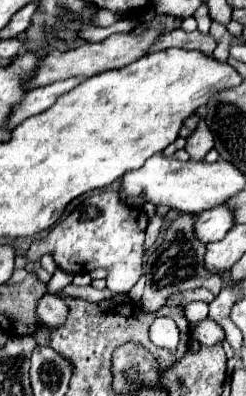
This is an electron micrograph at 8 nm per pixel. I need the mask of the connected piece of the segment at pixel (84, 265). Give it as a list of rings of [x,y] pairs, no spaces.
[[[102,191],[102,193],[94,193],[90,197],[86,197],[62,223],[58,223],[46,239],[42,241],[34,241],[30,251],[28,251],[28,259],[30,261],[38,261],[42,253],[52,251],[54,253],[54,261],[56,265],[66,271],[66,273],[90,273],[94,269],[108,269],[108,289],[112,293],[128,293],[134,283],[140,279],[142,275],[142,245],[144,245],[144,233],[148,227],[148,215],[142,207],[130,207],[126,205],[126,201],[120,197],[118,191]]]

